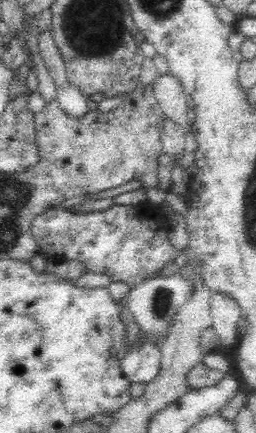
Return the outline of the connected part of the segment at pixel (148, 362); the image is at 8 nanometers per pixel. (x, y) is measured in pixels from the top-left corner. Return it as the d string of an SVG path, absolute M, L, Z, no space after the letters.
M144 341L127 347L120 368L130 384L145 385L160 372L161 352L156 342Z

